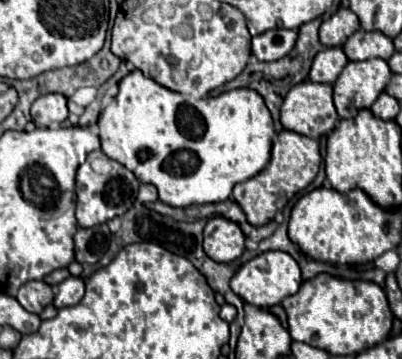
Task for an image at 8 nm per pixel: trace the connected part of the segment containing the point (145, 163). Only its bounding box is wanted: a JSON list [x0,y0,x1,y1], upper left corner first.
[99,70,273,206]

